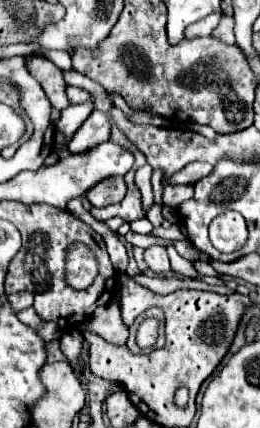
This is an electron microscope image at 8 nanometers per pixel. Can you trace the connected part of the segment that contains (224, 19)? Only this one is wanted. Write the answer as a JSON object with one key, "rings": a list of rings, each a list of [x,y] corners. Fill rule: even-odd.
{"rings":[[[221,16],[219,26],[213,30],[211,34],[213,38],[225,42],[225,44],[235,44],[235,34],[233,34],[233,18],[229,16]]]}

